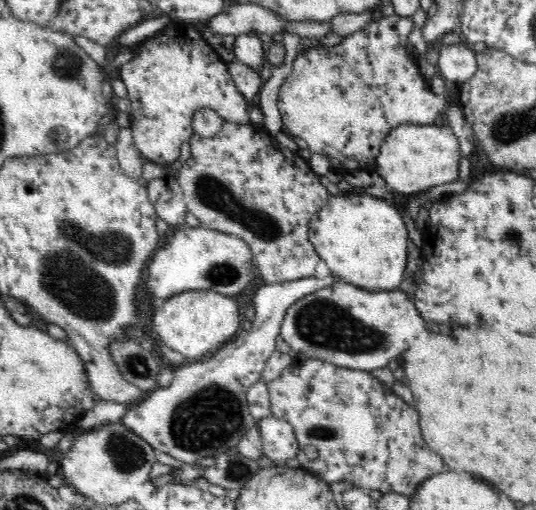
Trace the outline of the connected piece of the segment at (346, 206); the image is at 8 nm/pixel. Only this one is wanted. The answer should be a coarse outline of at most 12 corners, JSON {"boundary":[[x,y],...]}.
{"boundary":[[330,195],[309,241],[336,278],[403,282],[409,237],[395,203]]}

